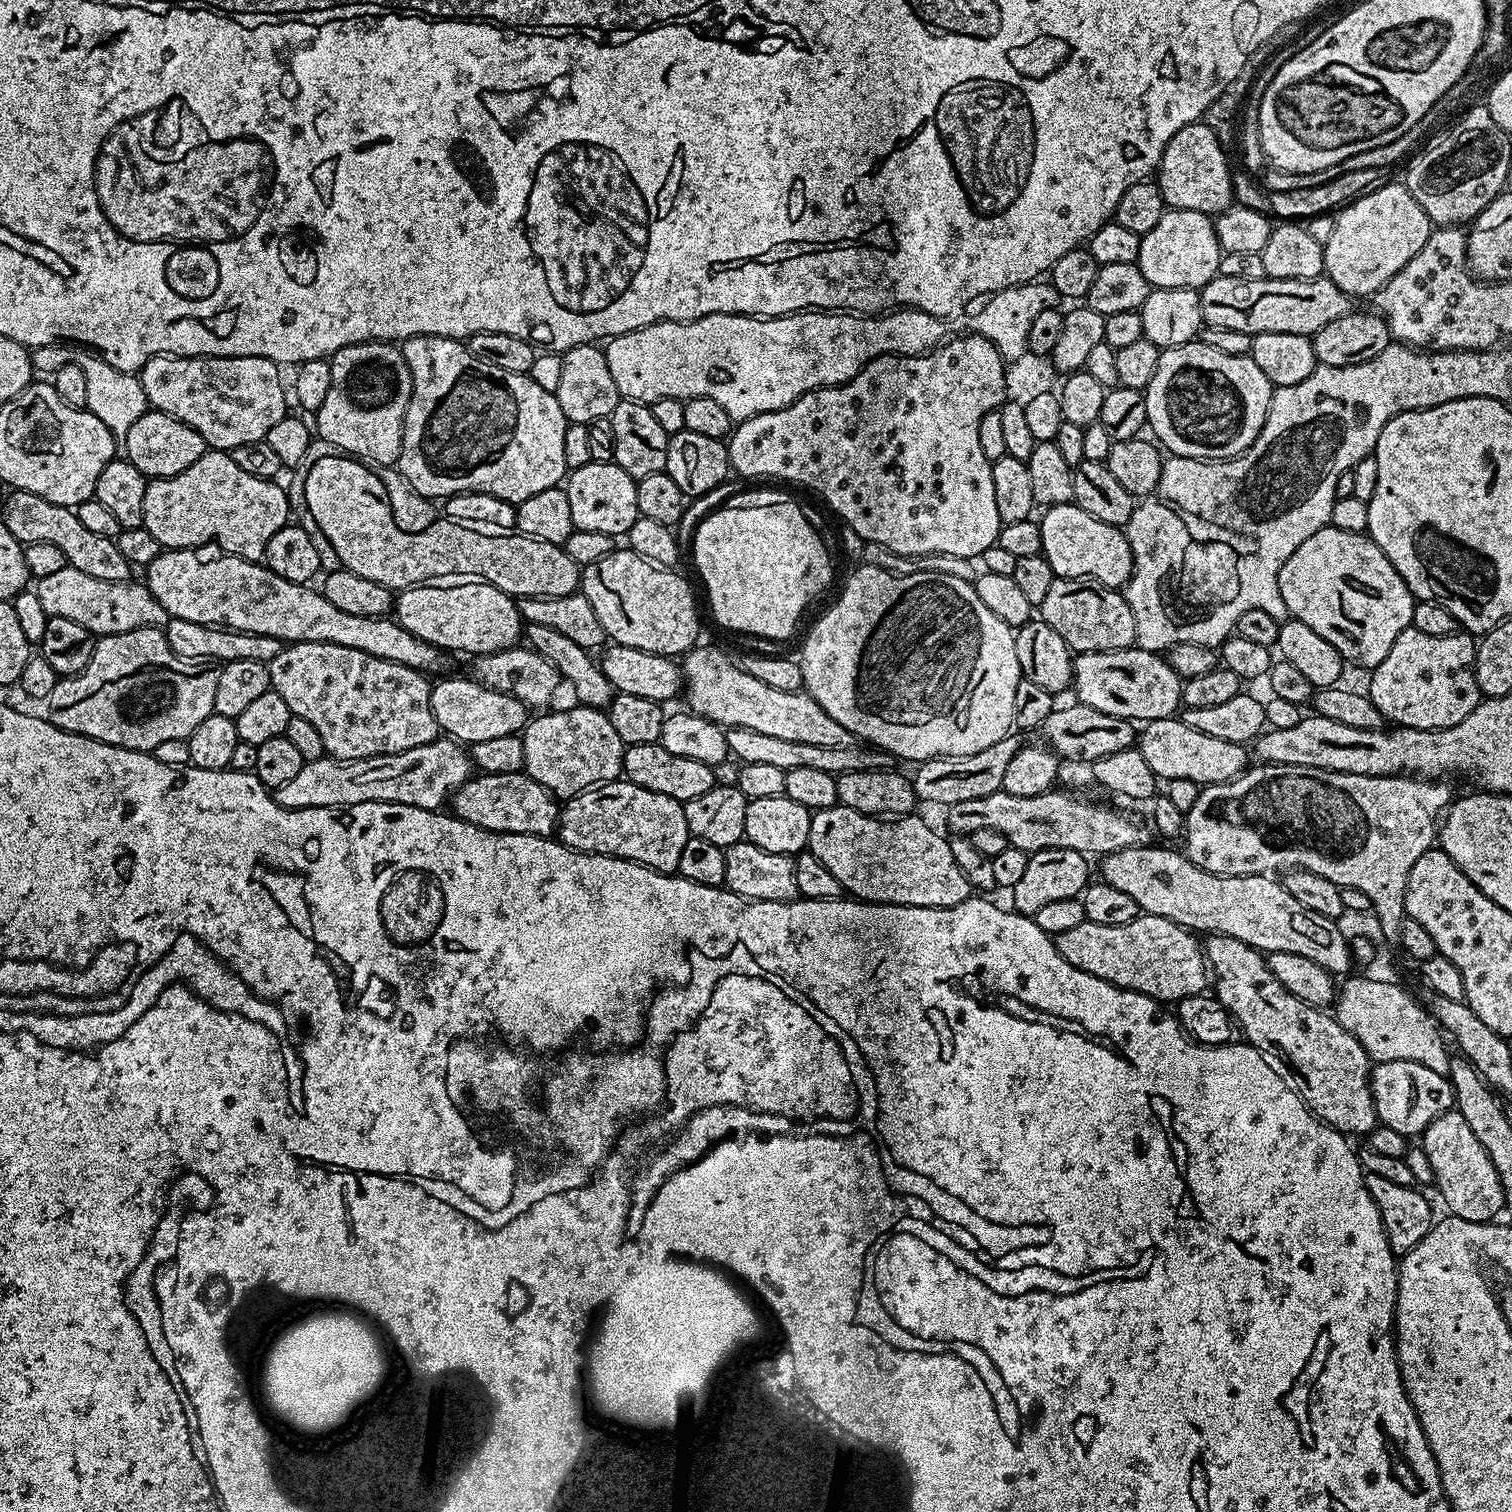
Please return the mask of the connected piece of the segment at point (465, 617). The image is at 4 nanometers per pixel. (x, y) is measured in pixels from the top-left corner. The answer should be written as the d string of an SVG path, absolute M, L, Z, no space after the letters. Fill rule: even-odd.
M452 582L442 588L429 584L405 588L395 597L394 619L403 628L410 630L410 634L438 646L441 650L447 650L449 653L472 652L473 657L506 650L513 647L519 641L516 639L521 639L522 636L522 621L517 601L492 584L483 582Z

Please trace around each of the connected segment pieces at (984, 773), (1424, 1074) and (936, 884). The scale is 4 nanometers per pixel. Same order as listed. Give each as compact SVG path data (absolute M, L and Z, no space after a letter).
M1010 734L994 746L986 746L986 750L978 750L978 754L969 756L938 756L935 760L926 760L919 765L916 776L911 777L912 789L917 797L928 804L957 804L970 802L970 798L986 798L990 794L1001 791L1002 778L1006 775L1006 766L1010 766L1010 758L1018 754L1022 741L1016 734Z
M1382 1061L1370 1068L1368 1085L1374 1098L1376 1119L1383 1127L1398 1130L1406 1138L1419 1137L1428 1129L1434 1118L1443 1112L1453 1111L1452 1084L1447 1075L1434 1073L1416 1061Z
M843 806L813 811L807 851L814 853L818 862L822 862L822 866L826 866L826 870L838 878L845 893L861 902L905 904L915 908L949 908L969 899L974 892L970 882L966 882L966 874L958 870L958 862L954 862L951 843L947 839L943 840L916 814L879 820Z

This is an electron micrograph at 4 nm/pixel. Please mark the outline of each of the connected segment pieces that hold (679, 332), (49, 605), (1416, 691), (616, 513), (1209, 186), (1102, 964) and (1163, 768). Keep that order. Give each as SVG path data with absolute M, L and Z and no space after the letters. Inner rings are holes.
M898 308L887 314L853 314L843 310L805 310L803 312L791 312L789 316L770 316L757 318L755 316L731 316L730 314L714 314L703 316L697 320L661 320L659 324L647 324L645 328L639 328L633 332L627 332L621 336L611 337L604 348L606 366L610 366L610 375L614 378L614 386L618 386L621 397L626 400L639 400L641 404L652 405L662 398L674 398L675 400L693 400L699 396L714 398L714 402L722 402L722 410L730 414L734 422L739 422L766 414L770 410L782 410L790 406L802 394L815 392L817 388L832 388L835 384L845 384L850 378L857 376L871 360L877 360L879 356L923 356L925 352L931 352L941 343L940 336L941 317L931 316L920 312L916 308Z
M66 567L49 574L47 578L36 580L34 591L48 617L70 618L70 622L86 626L86 630L90 630L96 638L110 634L126 634L126 630L139 628L163 629L170 617L162 602L158 602L158 598L150 594L147 583L132 583L131 579L106 582L106 578L94 578L90 574L82 574L82 570Z
M1409 626L1406 630L1402 630L1402 634L1398 634L1398 638L1394 638L1394 646L1390 646L1390 654L1386 654L1386 658L1382 658L1382 662L1378 662L1378 666L1371 669L1372 677L1370 678L1368 696L1374 702L1374 706L1378 706L1378 710L1384 715L1385 721L1401 728L1417 728L1418 730L1435 732L1438 728L1458 726L1458 722L1462 722L1462 718L1466 718L1466 714L1470 714L1470 710L1474 710L1482 699L1482 693L1472 669L1476 661L1476 645L1477 641L1464 630L1458 630L1454 634L1446 634L1442 638L1433 638L1430 634L1422 634L1422 630Z
M593 462L571 469L566 476L566 491L570 498L572 527L578 531L596 531L620 538L630 530L630 526L634 526L636 517L640 515L636 481L614 462Z
M1202 122L1188 124L1166 146L1155 173L1155 183L1159 184L1162 190L1162 198L1168 208L1181 208L1182 210L1198 210L1209 214L1219 214L1232 207L1234 197L1232 195L1232 173L1233 169L1228 168L1228 156L1224 153L1225 145Z
M1141 914L1134 918L1134 922L1126 922L1126 926L1098 926L1098 922L1085 919L1082 926L1073 926L1055 936L1054 943L1058 954L1062 954L1070 966L1078 966L1078 970L1094 974L1094 978L1102 978L1119 988L1146 994L1152 1000L1175 1002L1204 992L1210 984L1208 961L1197 933L1170 918Z
M1183 718L1147 721L1139 729L1138 747L1150 770L1154 770L1154 774L1164 782L1186 778L1201 786L1221 784L1239 776L1250 764L1249 749L1245 745L1222 742L1222 738L1210 738L1210 734L1194 730L1194 726L1186 726Z

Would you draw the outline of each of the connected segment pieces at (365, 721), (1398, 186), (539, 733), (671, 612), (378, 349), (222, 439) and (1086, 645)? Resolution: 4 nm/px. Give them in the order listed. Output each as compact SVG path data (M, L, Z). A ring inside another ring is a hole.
M292 642L287 646L281 647L280 653L269 660L268 673L272 683L271 691L276 692L290 706L293 716L306 718L314 730L318 730L318 735L322 738L322 746L325 753L334 760L365 760L371 756L385 756L386 754L398 754L402 750L414 750L414 746L426 746L434 742L440 735L440 727L430 710L430 694L432 693L432 684L429 677L422 672L416 672L413 668L402 666L398 662L390 662L382 658L374 658L362 650L350 650L350 646L338 646L337 644L323 644L322 642Z
M1389 182L1382 190L1339 209L1334 230L1324 244L1324 275L1350 298L1371 297L1426 246L1433 230L1432 220L1414 202L1410 190L1403 183Z
M571 707L565 712L545 711L540 714L545 716L529 719L522 733L523 771L557 798L571 798L598 784L607 784L624 770L626 745L611 725L609 713L599 708Z
M615 550L606 554L604 557L598 558L593 564L583 565L580 573L579 591L590 602L590 606L594 606L594 614L598 614L598 622L602 622L602 630L605 637L613 644L621 644L622 646L630 646L638 650L646 650L653 652L659 656L667 656L669 658L683 657L697 643L696 640L700 636L700 616L696 613L696 596L692 593L692 588L688 585L688 580L684 576L679 576L679 571L671 568L662 568L655 564L651 564L646 558L642 558L638 553L631 550Z
M363 340L361 344L351 344L342 350L332 353L330 363L332 366L330 370L330 390L326 393L326 402L322 402L322 406L314 413L315 435L319 437L319 439L321 436L326 443L333 444L333 446L336 447L333 449L339 450L349 457L359 458L361 461L374 464L395 465L396 459L400 456L400 447L402 446L402 426L406 418L406 406L410 402L410 394L412 393L412 375L410 374L410 366L406 366L403 351L392 342L385 342L383 340Z
M152 356L145 362L144 367L140 369L138 375L142 382L142 390L146 390L146 398L149 405L155 411L165 412L174 418L178 418L186 426L190 426L194 430L198 430L198 434L202 434L205 445L212 450L231 450L234 446L246 446L246 442L258 442L259 440L267 440L270 429L277 422L282 422L282 418L289 411L288 400L284 397L284 388L286 392L286 384L280 381L281 365L276 364L273 360L267 360L264 356Z
M1056 579L1038 606L1038 616L1068 643L1073 653L1109 652L1131 648L1136 643L1136 623L1123 591L1108 588L1097 580Z

